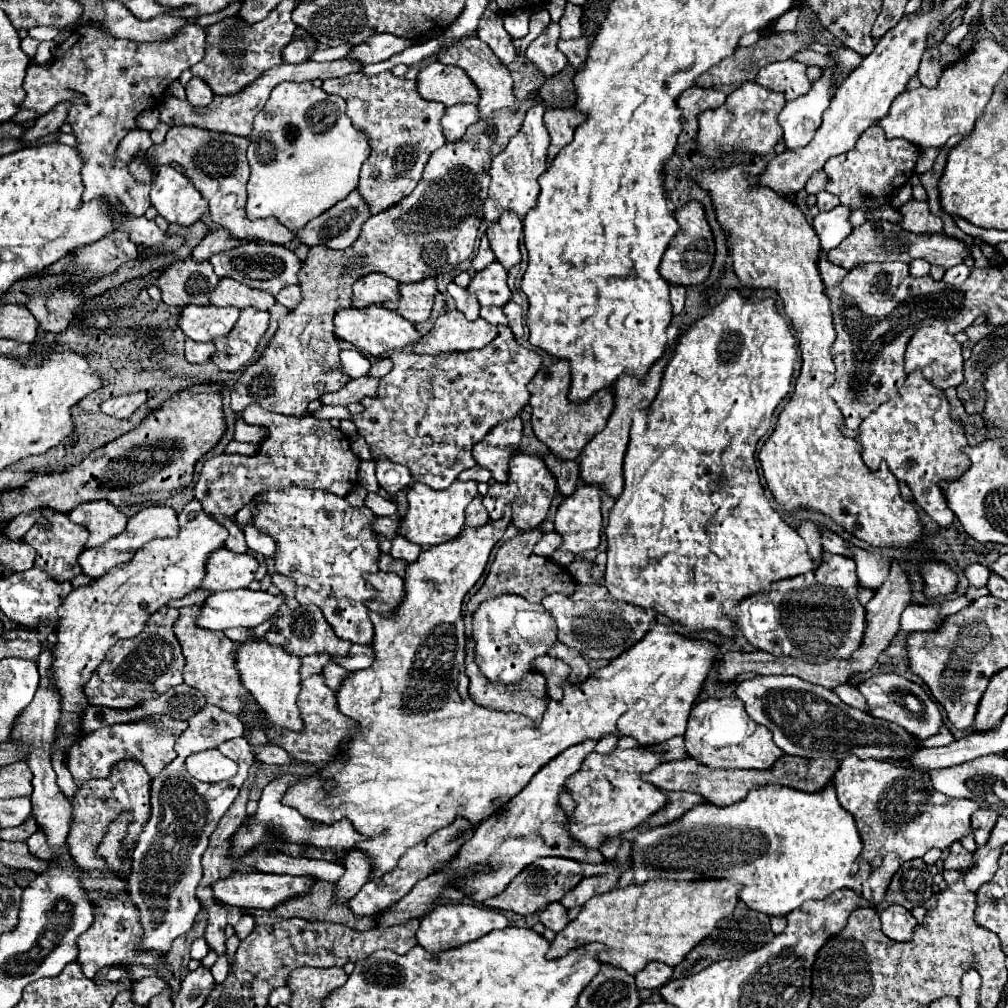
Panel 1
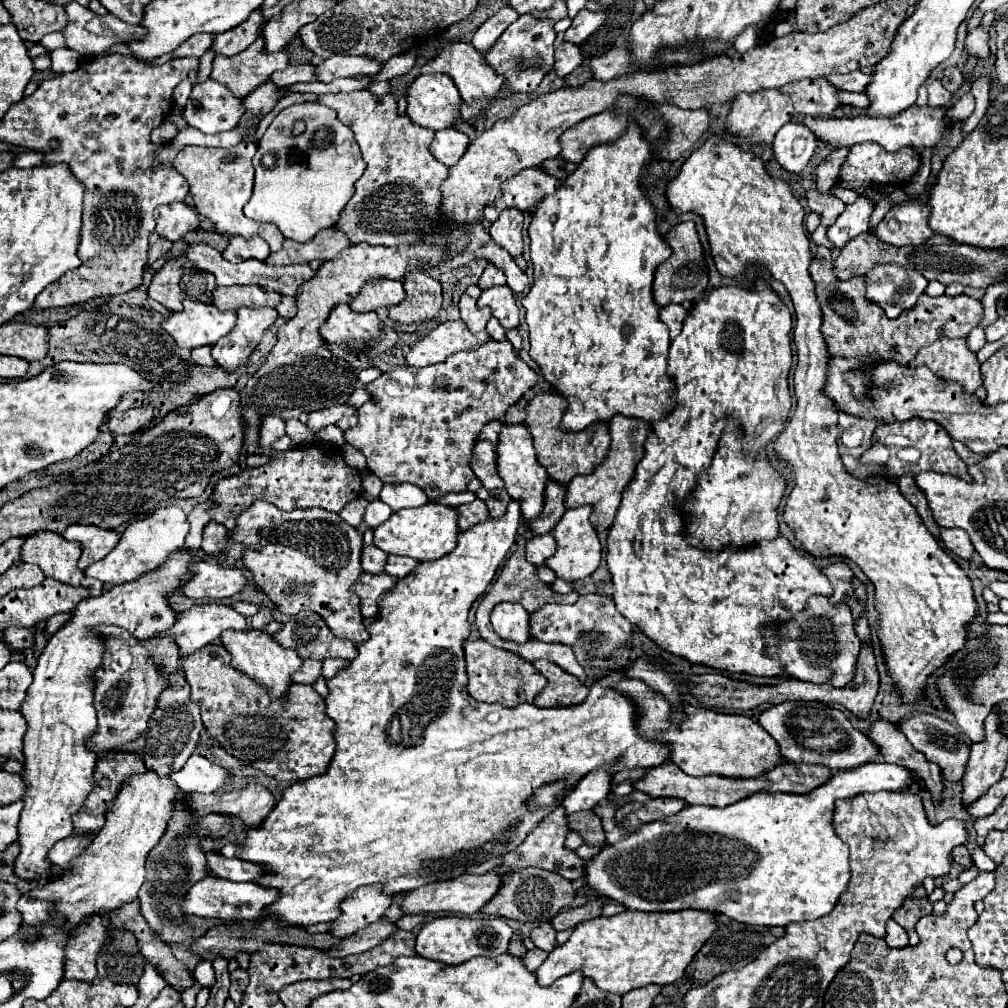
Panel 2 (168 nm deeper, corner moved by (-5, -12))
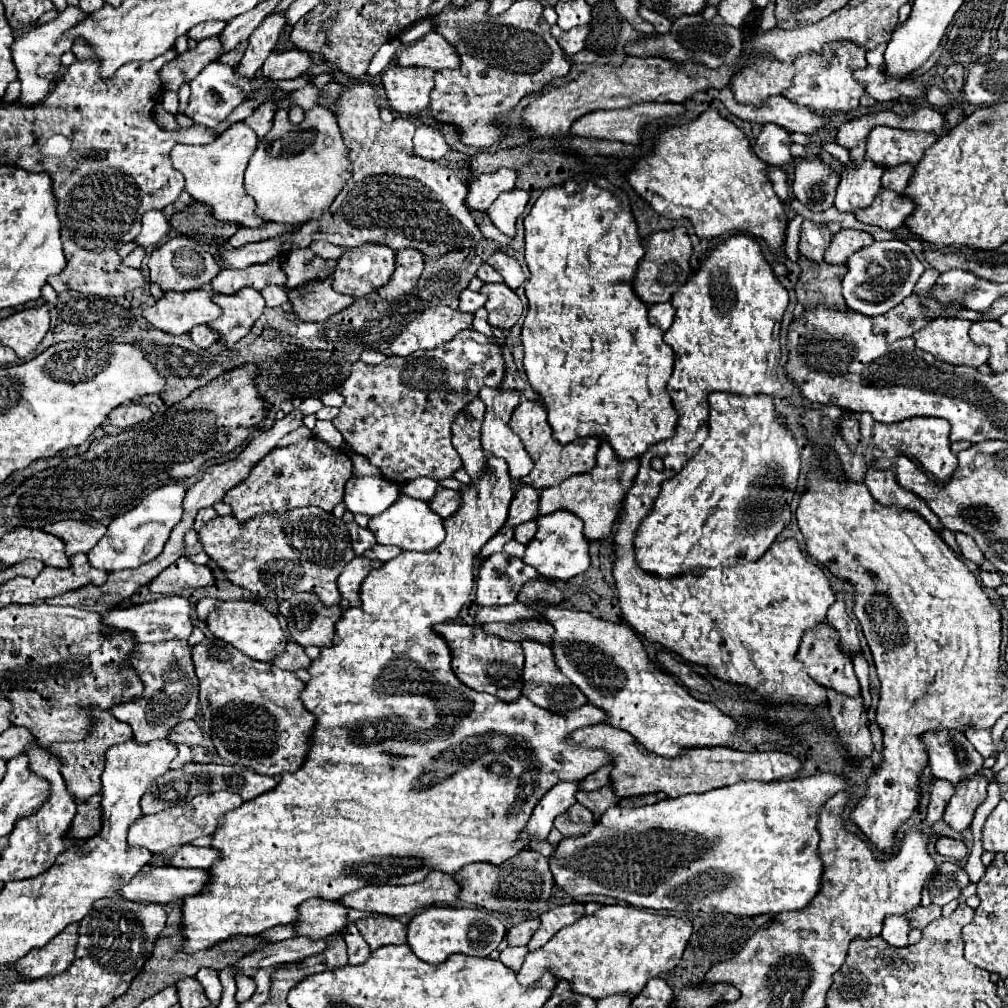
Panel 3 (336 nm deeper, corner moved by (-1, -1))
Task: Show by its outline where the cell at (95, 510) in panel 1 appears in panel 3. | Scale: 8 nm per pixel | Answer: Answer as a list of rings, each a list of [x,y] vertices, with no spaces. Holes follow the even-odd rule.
[[[80,520],[52,522],[52,524],[46,524],[44,530],[64,540],[68,558],[80,552],[88,554],[106,534],[106,526],[102,522],[80,522]]]

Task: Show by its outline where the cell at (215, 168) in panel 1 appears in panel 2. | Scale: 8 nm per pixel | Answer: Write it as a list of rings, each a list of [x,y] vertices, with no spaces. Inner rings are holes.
[[[242,141],[236,147],[228,147],[228,149],[186,147],[176,155],[174,167],[188,181],[196,211],[200,215],[208,217],[214,223],[214,229],[218,233],[230,235],[230,237],[240,235],[244,239],[260,235],[270,245],[272,251],[278,251],[278,249],[282,249],[282,243],[284,243],[282,233],[274,225],[250,221],[242,213],[242,207],[248,203],[248,199],[252,195],[252,185],[254,185],[252,157],[254,157],[256,149],[258,149],[256,141]]]

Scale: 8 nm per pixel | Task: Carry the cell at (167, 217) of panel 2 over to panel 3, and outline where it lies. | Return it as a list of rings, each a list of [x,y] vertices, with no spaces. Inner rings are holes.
[[[148,210],[142,218],[142,232],[138,234],[136,242],[140,246],[150,246],[166,240],[170,236],[170,222],[164,216],[164,210]]]

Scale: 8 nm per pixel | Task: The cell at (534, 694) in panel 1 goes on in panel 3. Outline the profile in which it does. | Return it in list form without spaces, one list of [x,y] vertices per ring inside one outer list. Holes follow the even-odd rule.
[[[456,622],[438,626],[438,632],[446,638],[446,642],[450,642],[452,670],[462,684],[466,684],[468,688],[474,688],[476,692],[494,694],[504,702],[514,702],[522,694],[524,654],[522,654],[520,642],[506,642],[506,640],[494,638],[492,634],[486,634],[480,626],[468,626],[468,624],[456,624]]]

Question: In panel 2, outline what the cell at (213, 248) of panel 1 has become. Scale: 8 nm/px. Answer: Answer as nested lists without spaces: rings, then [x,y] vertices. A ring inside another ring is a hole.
[[[230,237],[230,245],[222,255],[224,255],[224,259],[228,259],[232,263],[240,263],[246,259],[264,261],[270,255],[270,247],[260,237],[252,237],[252,239]]]

